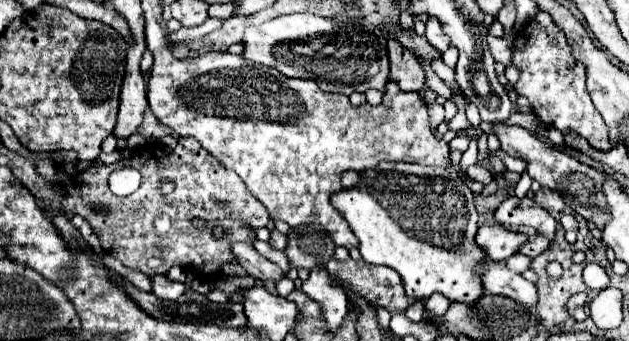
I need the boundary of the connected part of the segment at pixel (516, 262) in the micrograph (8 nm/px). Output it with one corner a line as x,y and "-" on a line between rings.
513,254
513,256
509,256
509,258
505,260
507,268
513,270
513,272
517,272
517,274
525,272
525,270
529,268
529,262
531,262
531,260
529,260
527,256
523,256
523,254

